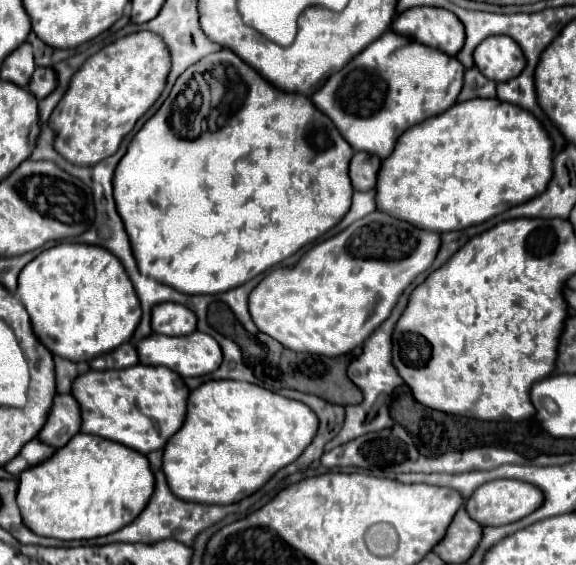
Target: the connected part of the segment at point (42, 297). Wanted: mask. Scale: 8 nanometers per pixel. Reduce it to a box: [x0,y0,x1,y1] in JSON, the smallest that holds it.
[17,242,141,362]

